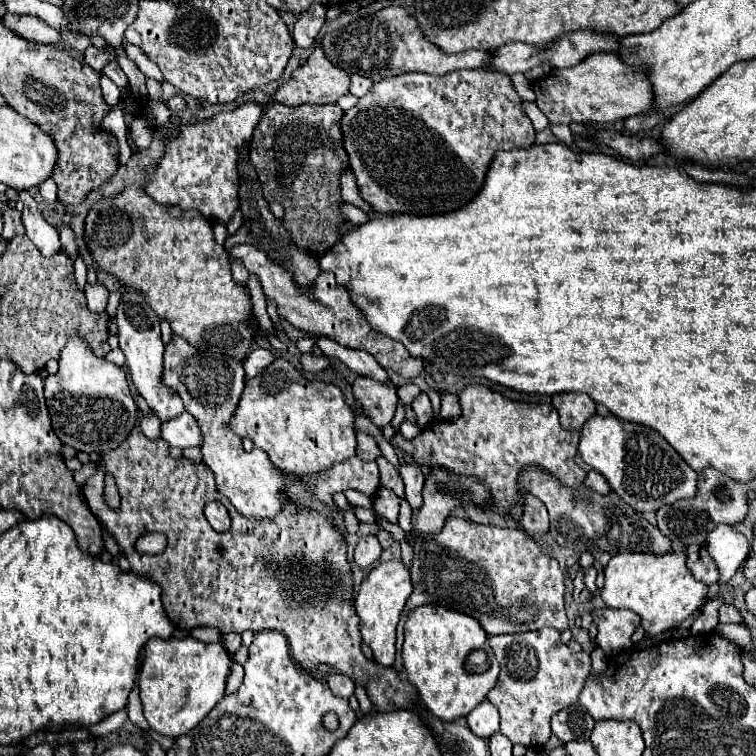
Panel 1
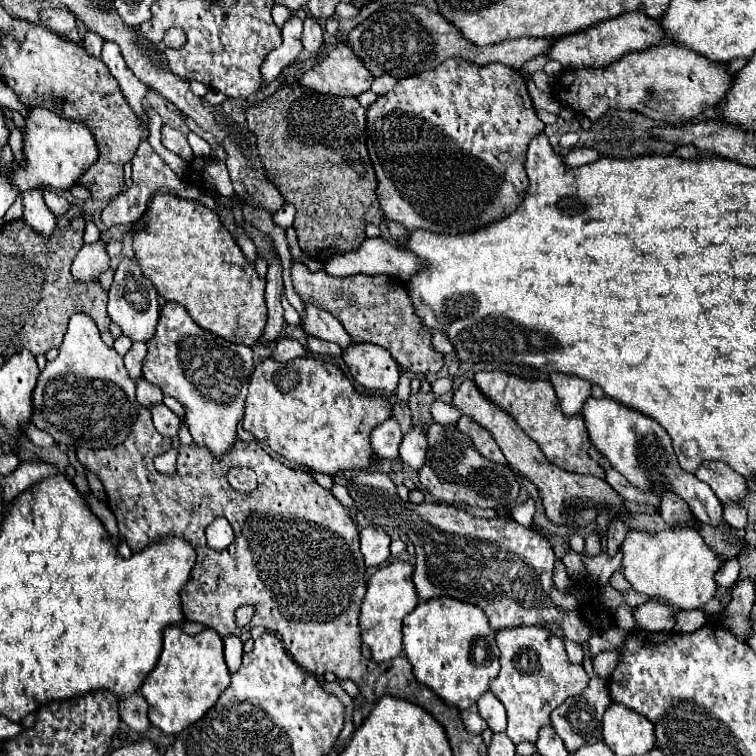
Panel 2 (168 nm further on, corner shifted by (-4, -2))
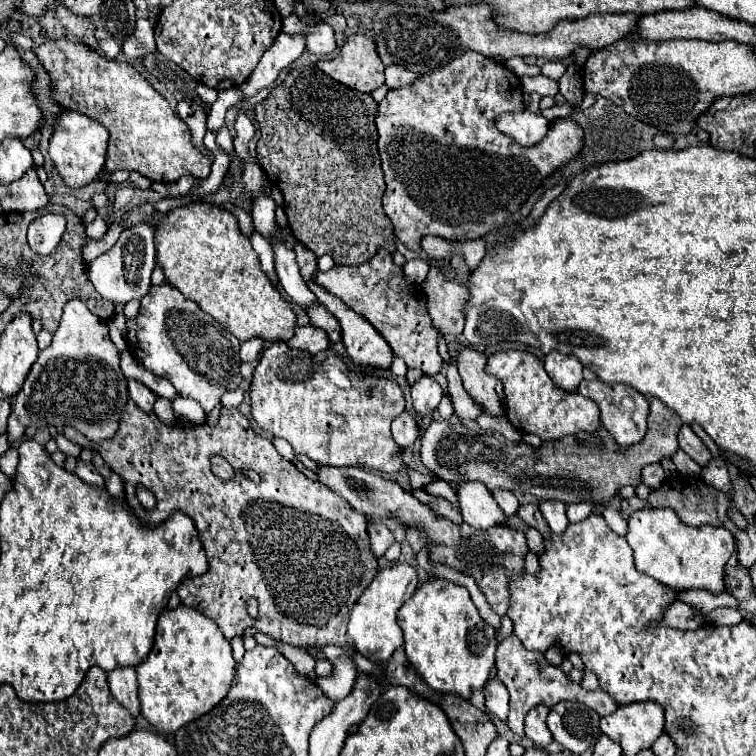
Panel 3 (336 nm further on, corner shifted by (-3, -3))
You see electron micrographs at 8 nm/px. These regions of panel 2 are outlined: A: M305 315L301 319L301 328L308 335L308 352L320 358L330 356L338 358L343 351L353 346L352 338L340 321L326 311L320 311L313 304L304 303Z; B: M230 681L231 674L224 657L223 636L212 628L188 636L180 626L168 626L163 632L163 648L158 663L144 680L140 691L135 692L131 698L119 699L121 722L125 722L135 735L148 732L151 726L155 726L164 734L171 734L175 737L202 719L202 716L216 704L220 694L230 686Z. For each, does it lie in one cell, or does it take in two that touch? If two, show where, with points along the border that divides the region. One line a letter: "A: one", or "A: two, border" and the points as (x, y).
A: two, border (308, 335), (326, 342), (333, 342), (342, 351)
B: two, border (138, 691), (147, 703), (146, 717), (152, 725)

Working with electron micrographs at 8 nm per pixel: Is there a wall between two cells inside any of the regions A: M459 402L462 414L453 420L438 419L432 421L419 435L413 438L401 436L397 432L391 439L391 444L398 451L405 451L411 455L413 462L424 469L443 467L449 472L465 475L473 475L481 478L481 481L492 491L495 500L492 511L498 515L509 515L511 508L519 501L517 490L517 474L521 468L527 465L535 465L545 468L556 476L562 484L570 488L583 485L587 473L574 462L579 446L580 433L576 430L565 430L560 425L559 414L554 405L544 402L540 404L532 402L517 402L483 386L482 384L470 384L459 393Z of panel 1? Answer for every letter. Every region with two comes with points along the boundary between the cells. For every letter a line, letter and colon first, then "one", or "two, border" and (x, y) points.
A: one

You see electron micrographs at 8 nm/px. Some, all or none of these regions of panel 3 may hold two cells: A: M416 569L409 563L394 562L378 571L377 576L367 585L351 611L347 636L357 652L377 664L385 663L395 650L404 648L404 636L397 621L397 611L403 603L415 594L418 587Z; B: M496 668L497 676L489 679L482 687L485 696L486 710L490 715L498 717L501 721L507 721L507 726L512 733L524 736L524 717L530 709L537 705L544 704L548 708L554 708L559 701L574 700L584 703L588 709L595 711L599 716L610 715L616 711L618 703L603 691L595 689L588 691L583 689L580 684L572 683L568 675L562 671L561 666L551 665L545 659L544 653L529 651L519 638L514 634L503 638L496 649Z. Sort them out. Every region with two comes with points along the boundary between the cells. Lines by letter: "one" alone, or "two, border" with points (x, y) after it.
A: one
B: two, border (498, 676), (508, 690), (509, 695), (506, 720)

